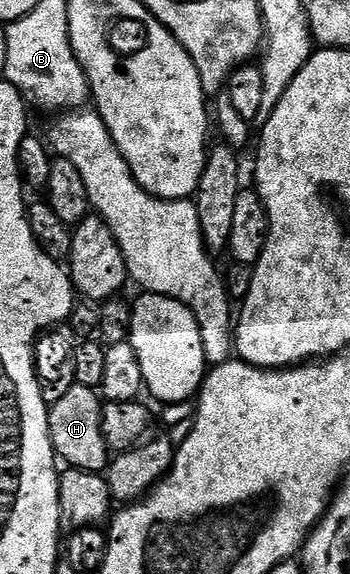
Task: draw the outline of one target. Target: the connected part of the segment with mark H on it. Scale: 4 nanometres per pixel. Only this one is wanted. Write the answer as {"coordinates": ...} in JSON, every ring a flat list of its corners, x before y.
{"coordinates":[[73,385,61,400,50,403,47,419,51,443,56,455,67,461,68,467,78,470,106,471,109,465,109,449,105,436,102,434,102,414,104,403,100,395,84,386]]}

